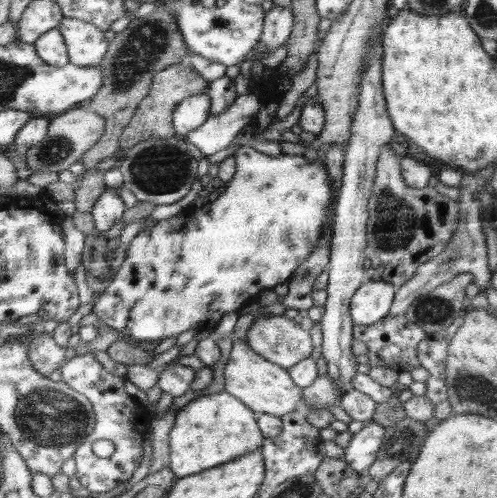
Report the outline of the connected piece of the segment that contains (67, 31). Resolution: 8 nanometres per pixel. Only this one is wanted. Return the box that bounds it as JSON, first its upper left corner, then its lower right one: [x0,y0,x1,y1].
[60,17,112,66]

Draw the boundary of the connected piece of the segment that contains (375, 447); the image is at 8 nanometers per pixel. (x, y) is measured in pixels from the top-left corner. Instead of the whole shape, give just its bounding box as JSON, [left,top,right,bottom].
[344,421,385,474]

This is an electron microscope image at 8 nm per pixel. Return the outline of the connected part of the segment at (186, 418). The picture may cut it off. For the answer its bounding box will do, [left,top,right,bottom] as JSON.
[171,391,265,479]

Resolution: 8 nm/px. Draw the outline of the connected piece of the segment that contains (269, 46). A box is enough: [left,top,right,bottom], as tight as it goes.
[261,6,294,54]

